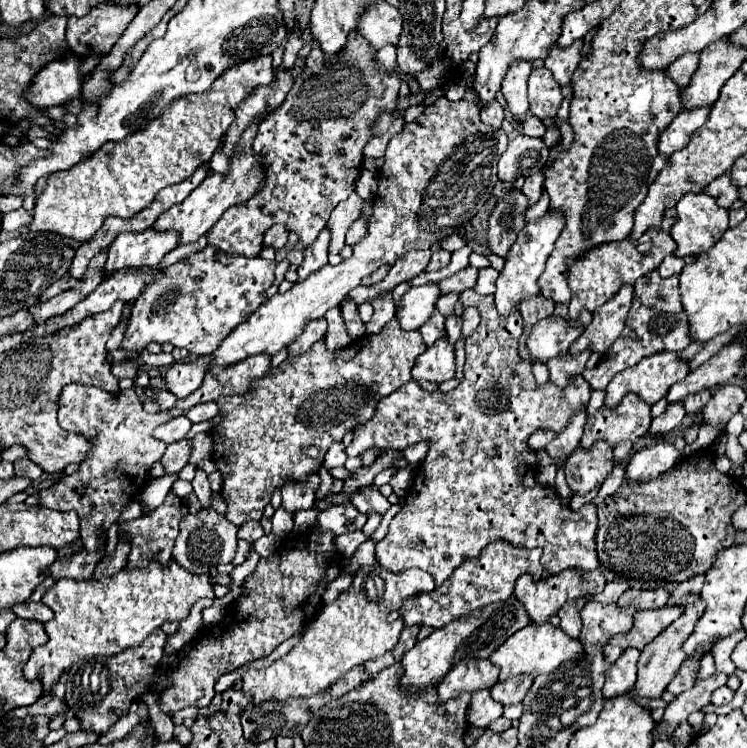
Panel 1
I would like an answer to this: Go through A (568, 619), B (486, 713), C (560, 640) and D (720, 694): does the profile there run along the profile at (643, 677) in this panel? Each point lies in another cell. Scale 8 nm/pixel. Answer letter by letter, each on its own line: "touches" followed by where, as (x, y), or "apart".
A: apart
B: apart
C: apart
D: apart

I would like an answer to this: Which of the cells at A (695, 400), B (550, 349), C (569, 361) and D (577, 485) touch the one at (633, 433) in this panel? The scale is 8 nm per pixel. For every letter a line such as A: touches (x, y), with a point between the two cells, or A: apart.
A: apart
B: apart
C: apart
D: touches (595, 441)

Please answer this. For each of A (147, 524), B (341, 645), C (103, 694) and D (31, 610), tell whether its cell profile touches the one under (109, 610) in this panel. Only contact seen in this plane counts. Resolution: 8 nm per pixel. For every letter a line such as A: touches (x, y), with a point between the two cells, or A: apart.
A: touches (148, 564)
B: apart
C: touches (118, 652)
D: touches (50, 609)

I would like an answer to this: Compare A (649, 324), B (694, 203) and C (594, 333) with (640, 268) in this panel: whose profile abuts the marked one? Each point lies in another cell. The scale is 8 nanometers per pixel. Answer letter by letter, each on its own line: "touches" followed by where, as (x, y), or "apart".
A: touches (644, 274)
B: touches (672, 238)
C: touches (612, 296)

